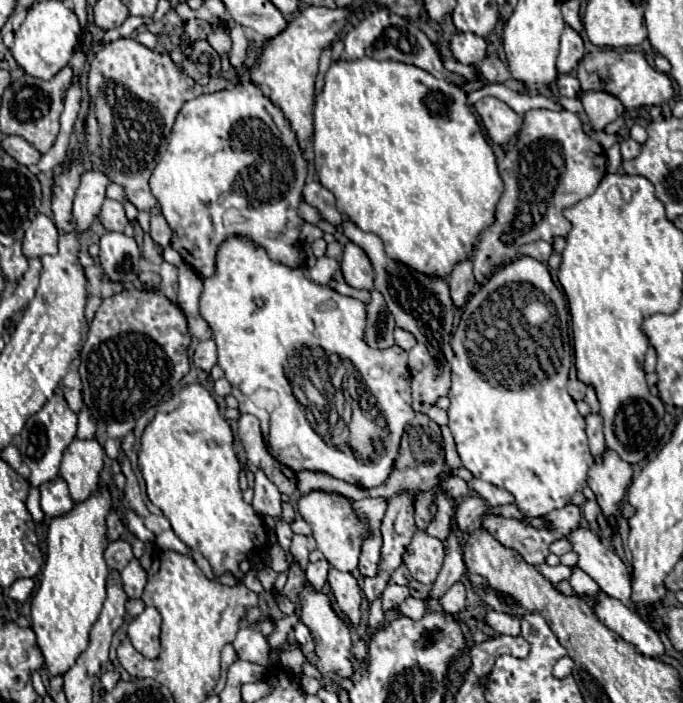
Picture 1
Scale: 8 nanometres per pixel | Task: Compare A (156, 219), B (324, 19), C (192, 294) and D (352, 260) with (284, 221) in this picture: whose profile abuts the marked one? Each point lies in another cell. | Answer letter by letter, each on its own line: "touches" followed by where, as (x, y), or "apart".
A: touches (166, 222)
B: touches (252, 82)
C: touches (194, 270)
D: apart

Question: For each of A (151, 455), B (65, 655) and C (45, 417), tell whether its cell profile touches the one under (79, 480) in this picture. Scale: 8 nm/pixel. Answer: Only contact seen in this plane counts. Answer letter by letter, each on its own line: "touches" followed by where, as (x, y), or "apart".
A: apart
B: touches (87, 496)
C: touches (62, 455)

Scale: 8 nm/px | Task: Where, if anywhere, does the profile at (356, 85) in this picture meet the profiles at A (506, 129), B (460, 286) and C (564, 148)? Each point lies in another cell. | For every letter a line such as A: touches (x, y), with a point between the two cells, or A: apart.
A: touches (475, 112)
B: touches (455, 266)
C: touches (495, 215)

